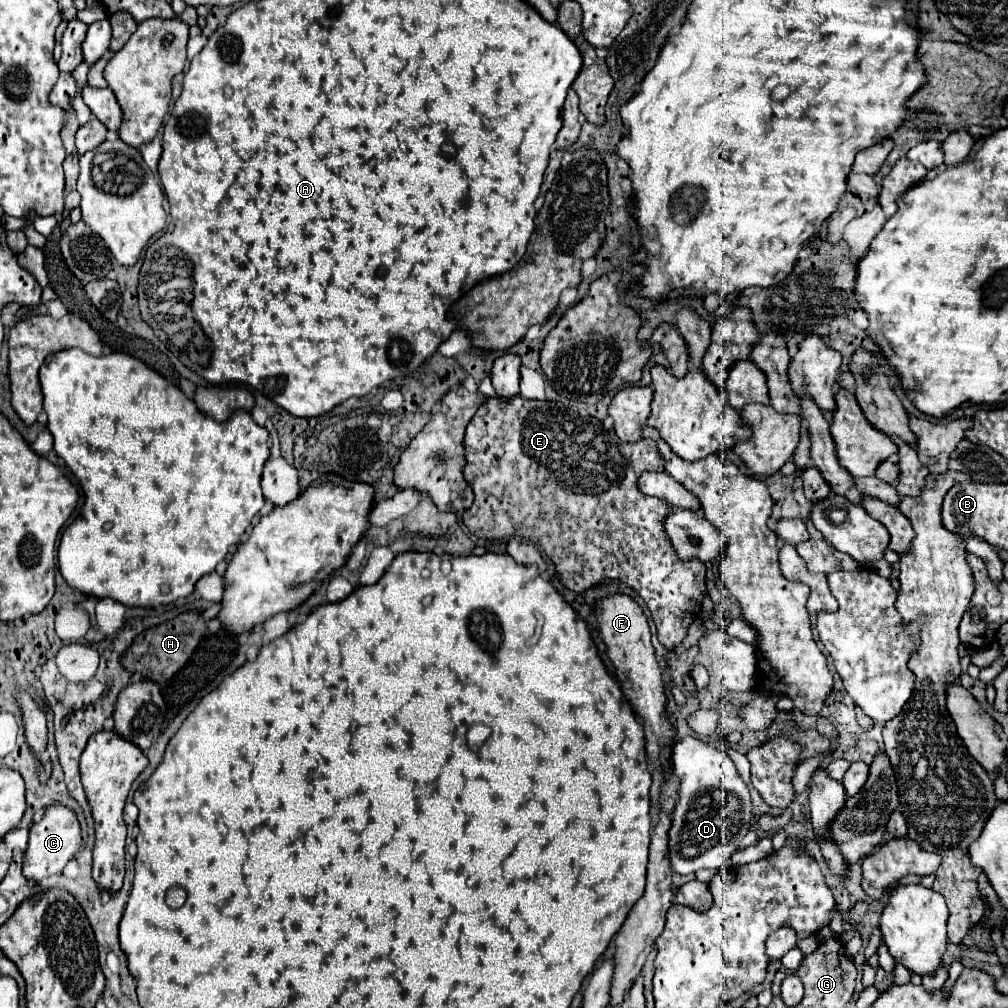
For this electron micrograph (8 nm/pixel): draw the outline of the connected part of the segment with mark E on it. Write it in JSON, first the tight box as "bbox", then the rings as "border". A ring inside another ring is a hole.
{"bbox":[463,396,705,648],"border":[[[515,396],[507,402],[503,402],[503,398],[489,398],[483,406],[479,406],[477,414],[473,416],[473,420],[467,424],[467,430],[465,430],[465,460],[467,460],[467,466],[465,466],[465,480],[471,484],[473,492],[475,492],[475,500],[471,504],[471,508],[465,510],[463,514],[463,522],[465,526],[479,538],[487,538],[487,540],[509,540],[509,538],[523,538],[523,540],[531,540],[535,542],[535,546],[545,552],[545,556],[553,562],[555,566],[555,574],[557,578],[561,580],[563,586],[567,586],[569,590],[575,590],[575,592],[583,592],[591,586],[595,586],[597,582],[601,582],[605,576],[607,578],[613,578],[613,580],[621,580],[625,582],[627,586],[635,588],[641,598],[647,602],[651,614],[653,614],[653,620],[655,620],[655,626],[657,626],[657,636],[659,636],[659,642],[667,648],[675,648],[687,634],[687,628],[689,624],[699,616],[701,612],[701,602],[703,602],[703,596],[705,596],[705,564],[699,562],[699,560],[689,560],[689,562],[681,562],[675,554],[675,550],[671,548],[671,542],[667,538],[667,534],[663,532],[663,520],[665,520],[665,514],[669,512],[671,507],[667,502],[659,500],[659,498],[653,498],[653,496],[645,496],[643,492],[637,490],[637,480],[641,476],[643,470],[663,470],[663,460],[659,456],[659,450],[655,446],[653,440],[639,440],[639,442],[623,442],[613,430],[607,430],[603,428],[603,424],[595,418],[583,418],[579,414],[569,414],[569,412],[563,412],[559,410],[555,404],[551,402],[537,402],[537,400],[527,400],[523,396]]]}

